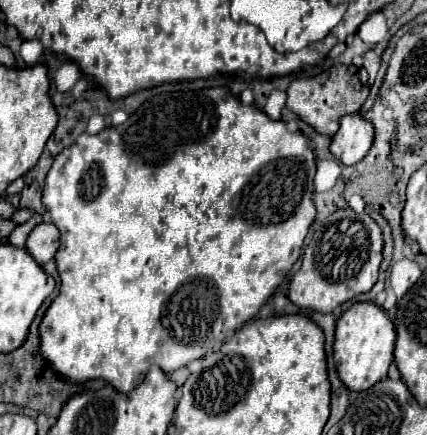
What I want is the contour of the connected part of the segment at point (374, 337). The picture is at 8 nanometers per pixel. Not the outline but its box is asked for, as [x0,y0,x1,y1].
[334,302,394,390]

